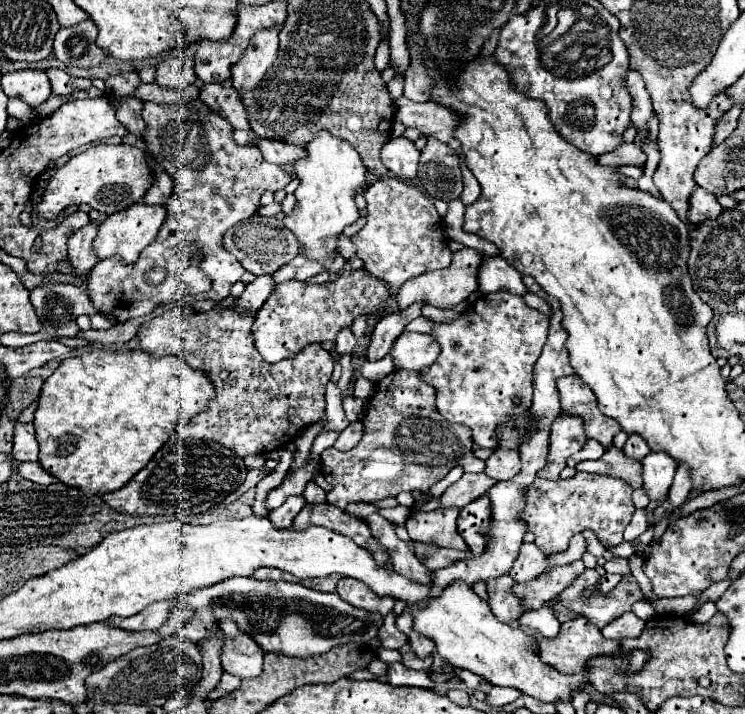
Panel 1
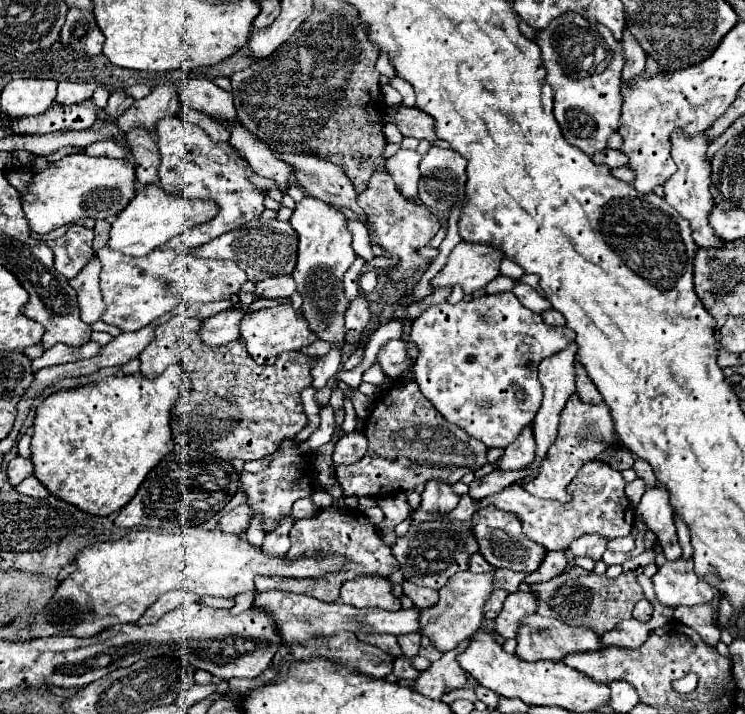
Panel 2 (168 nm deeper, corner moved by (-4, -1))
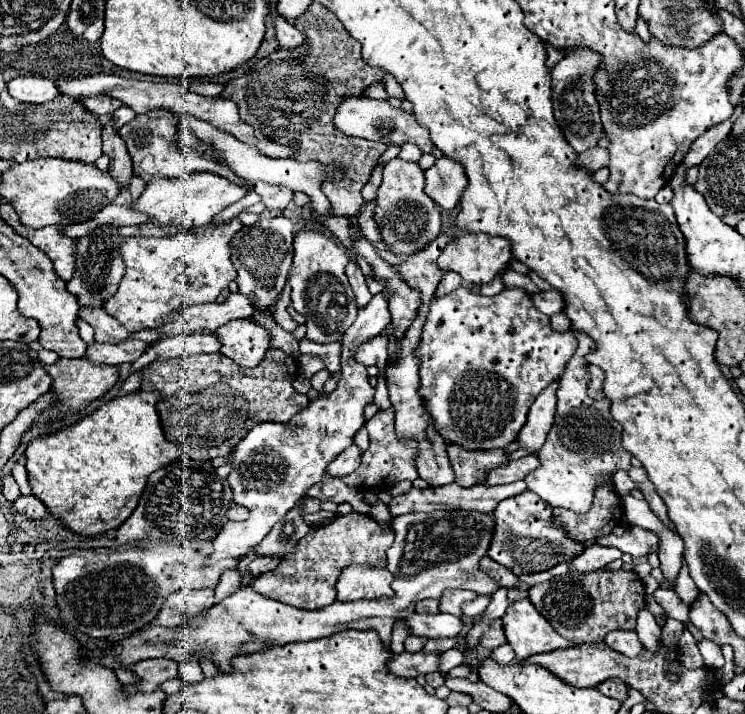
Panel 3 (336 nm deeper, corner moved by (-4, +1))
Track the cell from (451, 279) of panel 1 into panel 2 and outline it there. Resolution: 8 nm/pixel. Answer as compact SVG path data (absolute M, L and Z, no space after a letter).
M461 241L447 257L445 267L433 277L431 285L433 289L437 289L453 287L459 283L465 295L471 295L499 275L501 259L503 253L495 245Z

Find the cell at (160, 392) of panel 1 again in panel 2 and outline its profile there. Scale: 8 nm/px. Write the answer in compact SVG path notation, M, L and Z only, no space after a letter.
M169 365L155 379L115 375L93 385L53 393L37 407L35 415L33 475L51 495L89 515L119 513L133 499L145 475L173 451L169 413L179 397L189 393L189 379L179 365Z

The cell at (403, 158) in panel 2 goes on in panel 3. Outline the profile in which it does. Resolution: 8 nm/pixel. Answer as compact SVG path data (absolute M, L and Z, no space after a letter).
M395 157L383 167L383 183L377 189L377 209L373 217L377 217L377 225L381 225L381 233L385 233L383 241L397 255L417 253L439 235L441 209L423 193L423 181L423 171L417 163Z

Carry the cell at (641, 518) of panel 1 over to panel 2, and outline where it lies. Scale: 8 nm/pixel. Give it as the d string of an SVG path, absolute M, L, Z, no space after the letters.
M631 535L623 537L623 539L615 539L615 541L609 541L607 543L607 549L611 551L623 551L623 553L629 553L635 549L635 539Z

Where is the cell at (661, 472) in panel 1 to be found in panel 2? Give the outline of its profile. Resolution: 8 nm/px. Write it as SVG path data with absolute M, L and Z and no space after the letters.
M665 487L647 489L639 505L635 507L635 517L647 525L647 529L659 541L667 561L681 557L681 545L677 541L677 531L673 523L673 509L669 505L669 491Z

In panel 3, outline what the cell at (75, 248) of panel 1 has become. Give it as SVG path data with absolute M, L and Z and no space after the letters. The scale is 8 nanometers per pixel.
M81 307L79 317L95 329L97 341L125 341L129 337L129 331L103 307Z

